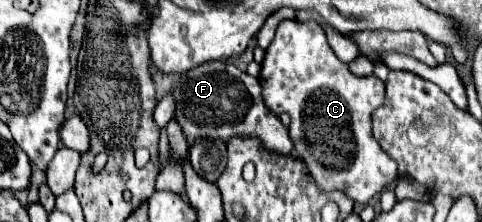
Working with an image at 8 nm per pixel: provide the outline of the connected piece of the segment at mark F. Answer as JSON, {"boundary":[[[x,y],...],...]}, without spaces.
{"boundary":[[[208,61],[200,67],[194,67],[182,75],[180,83],[172,91],[176,97],[174,117],[182,125],[188,145],[192,145],[194,139],[206,137],[228,141],[234,135],[256,135],[268,149],[274,149],[282,155],[292,153],[294,149],[292,139],[288,137],[288,127],[282,125],[278,115],[268,113],[268,107],[262,99],[260,79],[240,71],[232,63]]]}

